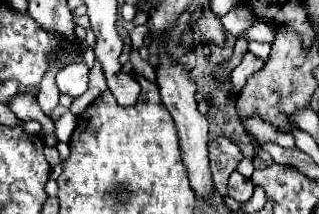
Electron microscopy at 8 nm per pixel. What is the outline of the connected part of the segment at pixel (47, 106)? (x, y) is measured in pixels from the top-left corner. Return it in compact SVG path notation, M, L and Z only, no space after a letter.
M53 68L45 74L45 80L41 82L39 94L37 94L37 102L39 102L41 110L45 112L45 116L51 116L51 112L57 106L57 100L59 100L59 92L57 92L57 86L55 86L55 74L57 74L57 68Z

